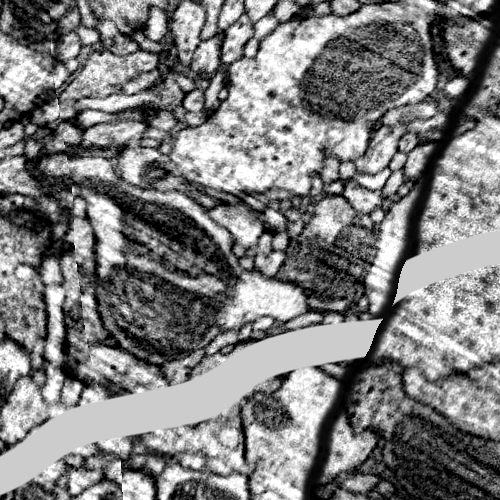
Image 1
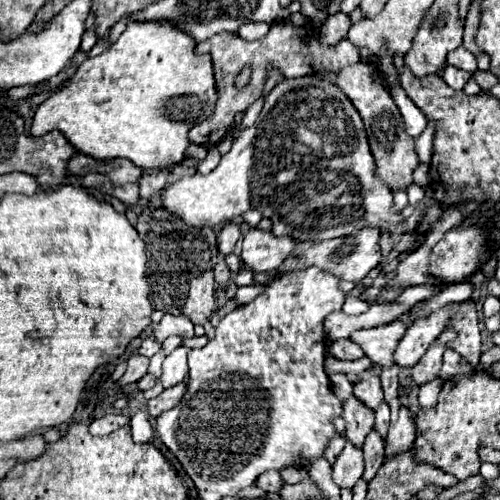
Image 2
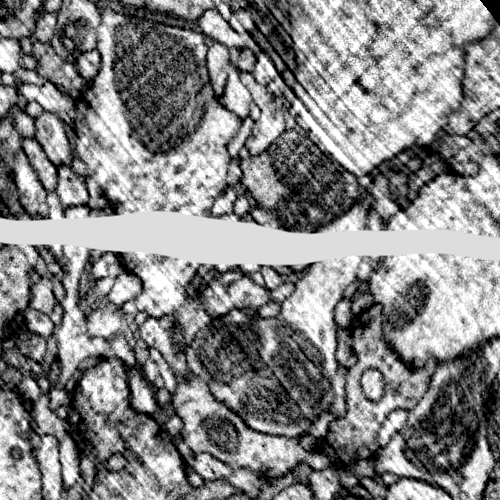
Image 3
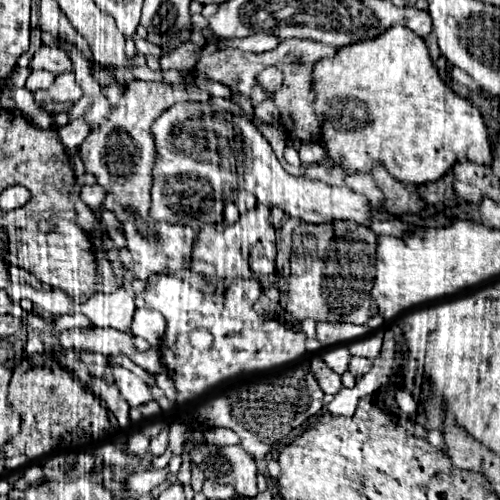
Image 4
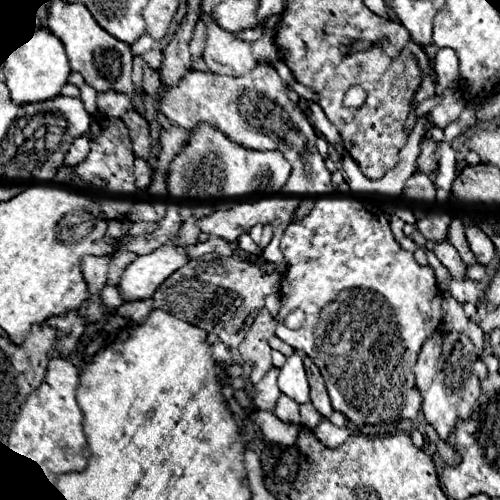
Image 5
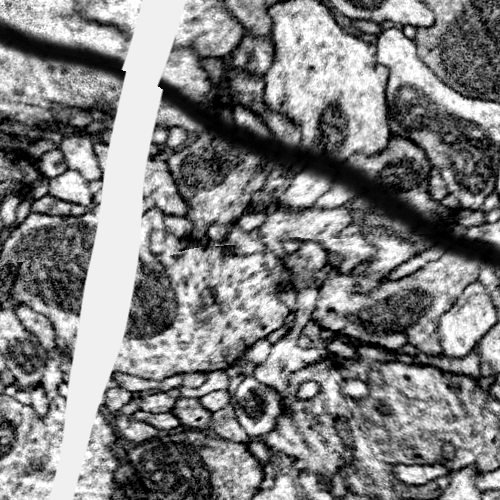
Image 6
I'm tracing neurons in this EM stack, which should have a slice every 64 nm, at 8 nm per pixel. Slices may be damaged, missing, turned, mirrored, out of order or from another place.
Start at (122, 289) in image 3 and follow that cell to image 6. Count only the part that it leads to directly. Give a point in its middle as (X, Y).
(257, 352)

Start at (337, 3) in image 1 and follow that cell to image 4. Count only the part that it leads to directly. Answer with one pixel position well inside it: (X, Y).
(220, 437)

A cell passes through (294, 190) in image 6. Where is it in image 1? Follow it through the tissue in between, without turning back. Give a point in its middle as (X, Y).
(245, 224)

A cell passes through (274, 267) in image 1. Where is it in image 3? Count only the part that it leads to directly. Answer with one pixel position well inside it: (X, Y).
(272, 279)

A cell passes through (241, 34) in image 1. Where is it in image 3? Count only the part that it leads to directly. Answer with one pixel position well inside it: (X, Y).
(71, 188)

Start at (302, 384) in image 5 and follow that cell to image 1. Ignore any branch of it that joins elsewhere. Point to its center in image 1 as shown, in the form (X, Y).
(380, 149)

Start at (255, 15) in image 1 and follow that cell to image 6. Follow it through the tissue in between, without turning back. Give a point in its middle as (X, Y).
(160, 403)

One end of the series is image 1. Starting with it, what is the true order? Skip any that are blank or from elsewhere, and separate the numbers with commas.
1, 2, 3, 4, 5, 6

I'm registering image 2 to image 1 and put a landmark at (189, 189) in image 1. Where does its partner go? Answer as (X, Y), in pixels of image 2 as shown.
(307, 258)

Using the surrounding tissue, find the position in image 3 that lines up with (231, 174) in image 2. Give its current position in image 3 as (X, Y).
(314, 321)

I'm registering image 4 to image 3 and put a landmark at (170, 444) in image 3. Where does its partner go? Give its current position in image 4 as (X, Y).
(67, 168)

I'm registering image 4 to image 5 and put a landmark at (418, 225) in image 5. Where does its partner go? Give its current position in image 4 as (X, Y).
(154, 401)

